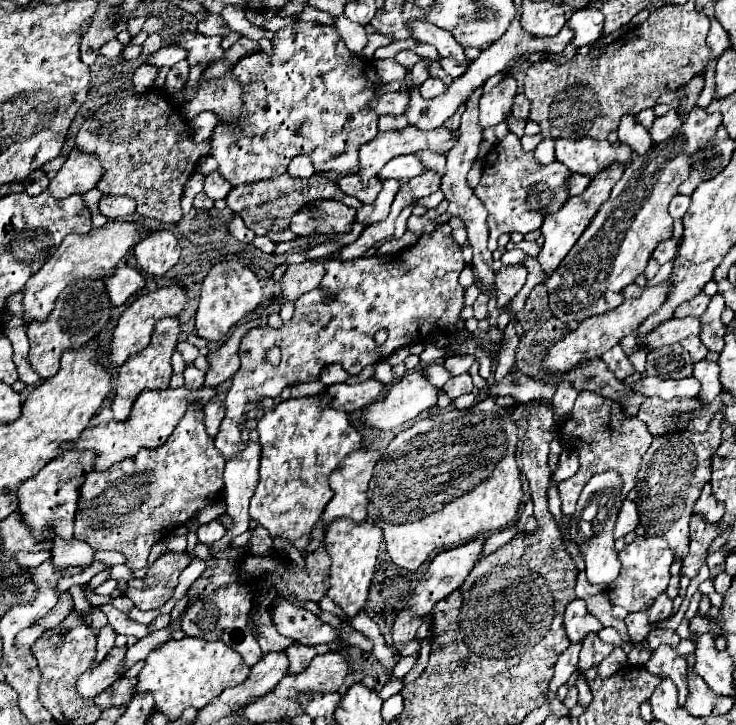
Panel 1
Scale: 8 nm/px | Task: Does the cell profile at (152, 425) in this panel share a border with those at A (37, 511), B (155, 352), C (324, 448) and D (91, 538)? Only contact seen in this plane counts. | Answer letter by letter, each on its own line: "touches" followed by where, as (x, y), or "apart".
A: touches (85, 449)
B: touches (136, 399)
C: apart
D: touches (149, 448)

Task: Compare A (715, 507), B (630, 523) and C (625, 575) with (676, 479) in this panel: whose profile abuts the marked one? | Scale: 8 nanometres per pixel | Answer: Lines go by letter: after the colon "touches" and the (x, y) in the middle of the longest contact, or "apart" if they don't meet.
A: touches (698, 497)
B: touches (638, 511)
C: touches (666, 540)

